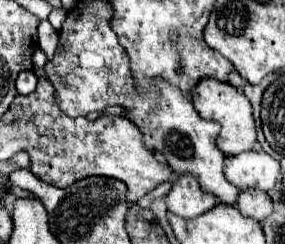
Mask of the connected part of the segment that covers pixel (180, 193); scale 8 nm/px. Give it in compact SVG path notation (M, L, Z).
M182 174L172 184L172 190L166 196L166 206L170 212L188 220L214 208L216 198L214 194L206 194L200 190L198 178L192 178L192 174Z

